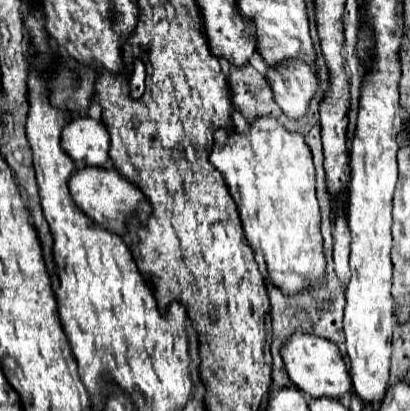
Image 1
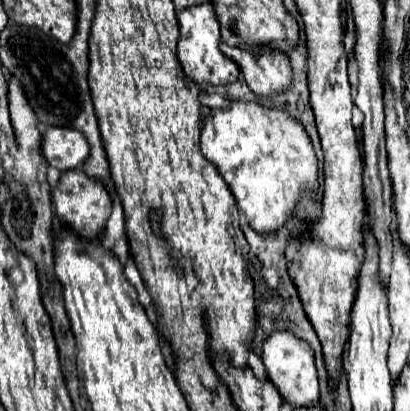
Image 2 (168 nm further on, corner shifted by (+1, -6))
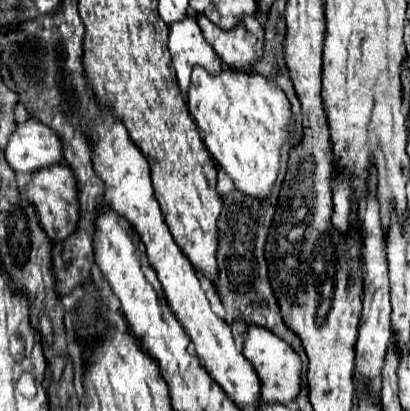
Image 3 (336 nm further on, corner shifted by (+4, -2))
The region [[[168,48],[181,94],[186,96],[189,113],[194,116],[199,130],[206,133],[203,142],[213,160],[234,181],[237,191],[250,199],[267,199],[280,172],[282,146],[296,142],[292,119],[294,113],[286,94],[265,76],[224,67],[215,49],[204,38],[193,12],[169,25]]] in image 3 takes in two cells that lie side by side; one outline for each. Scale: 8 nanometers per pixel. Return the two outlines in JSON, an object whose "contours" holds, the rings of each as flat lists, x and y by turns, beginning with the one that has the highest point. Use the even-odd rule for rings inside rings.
{"contours":[[[193,12,169,25,168,48,177,83,184,96,188,93,195,66,201,66,211,76,220,75,225,68,215,49,204,38]],[[195,66,191,72,191,83,186,94,189,113,199,127,205,132,204,144,219,169,234,181,236,190,242,192,250,199,267,199,271,195,274,182,280,172,280,151,284,144,295,141,293,109,283,90,271,80,258,73,238,72,234,69,224,68,220,75,211,76,201,66]]]}

